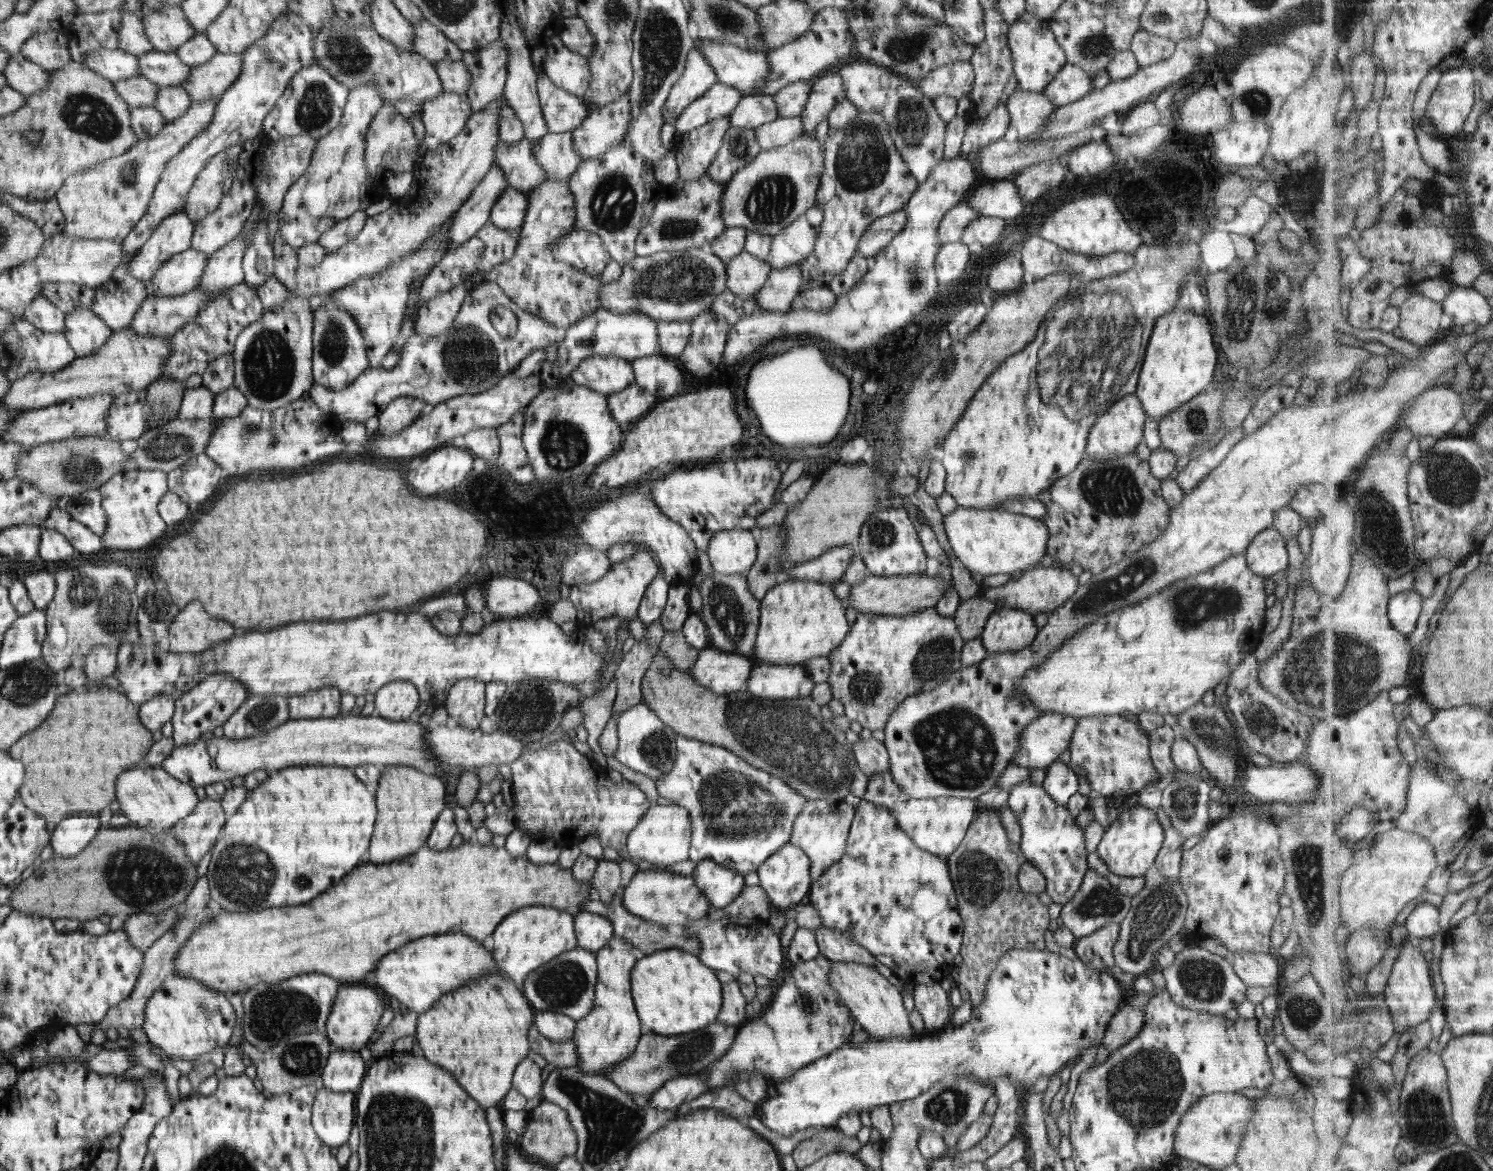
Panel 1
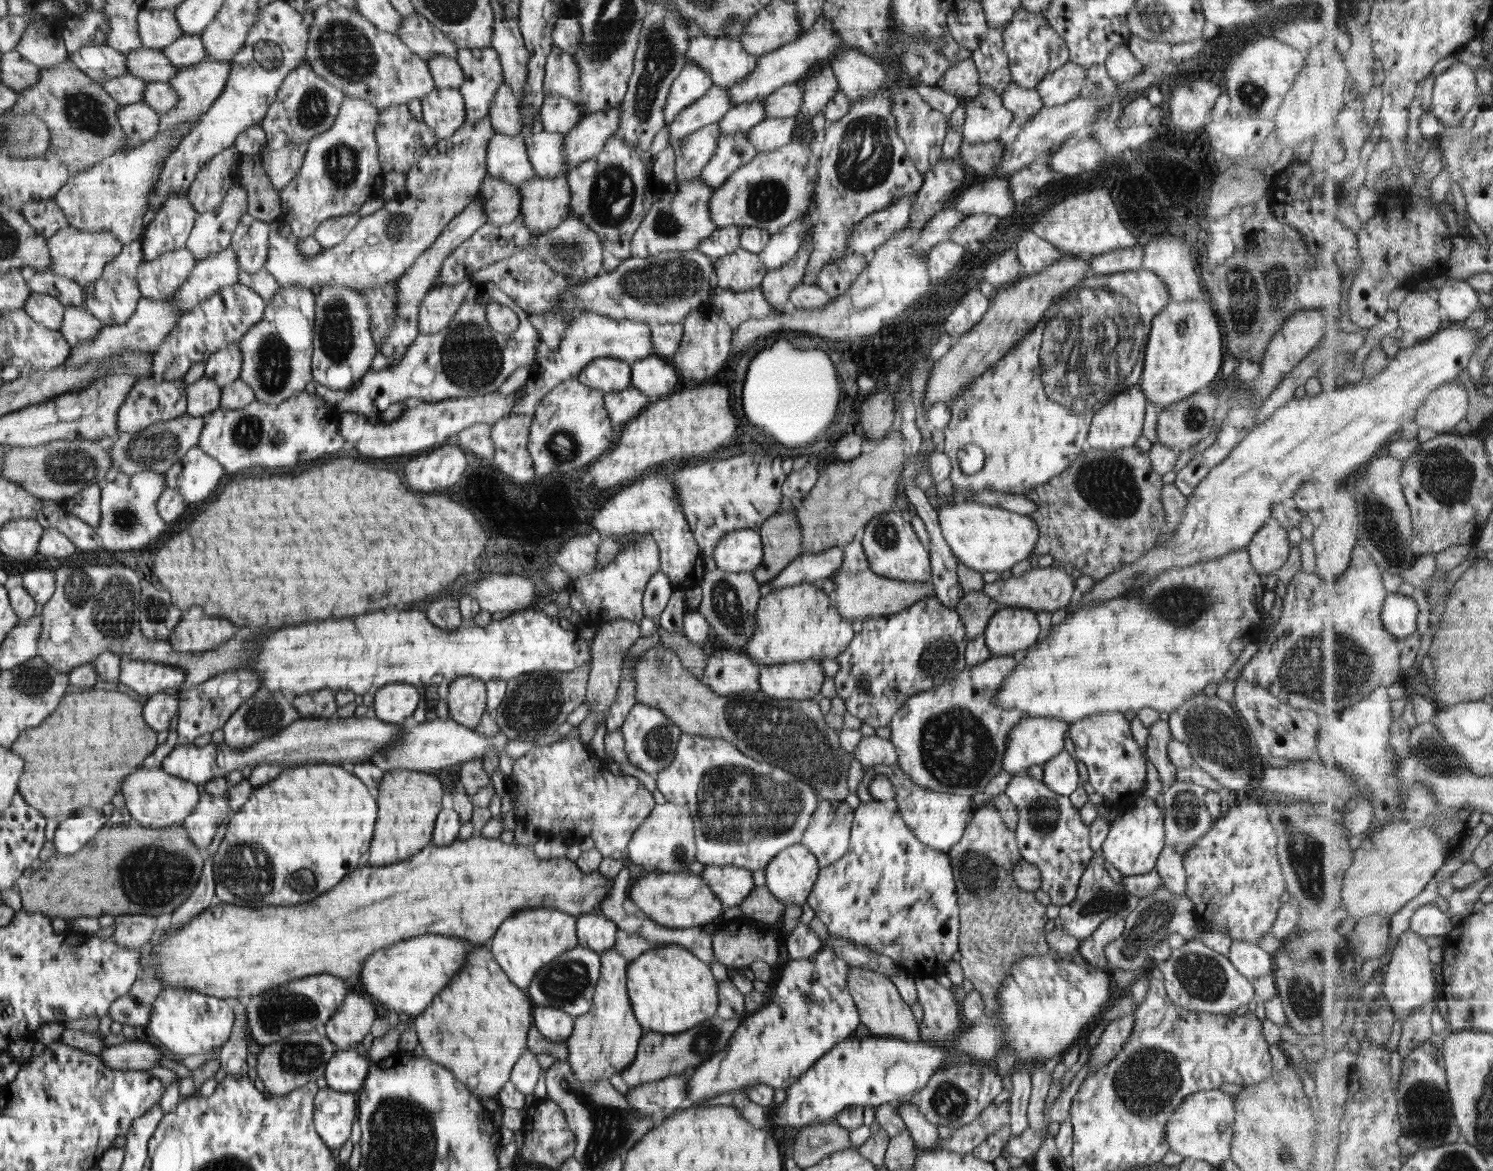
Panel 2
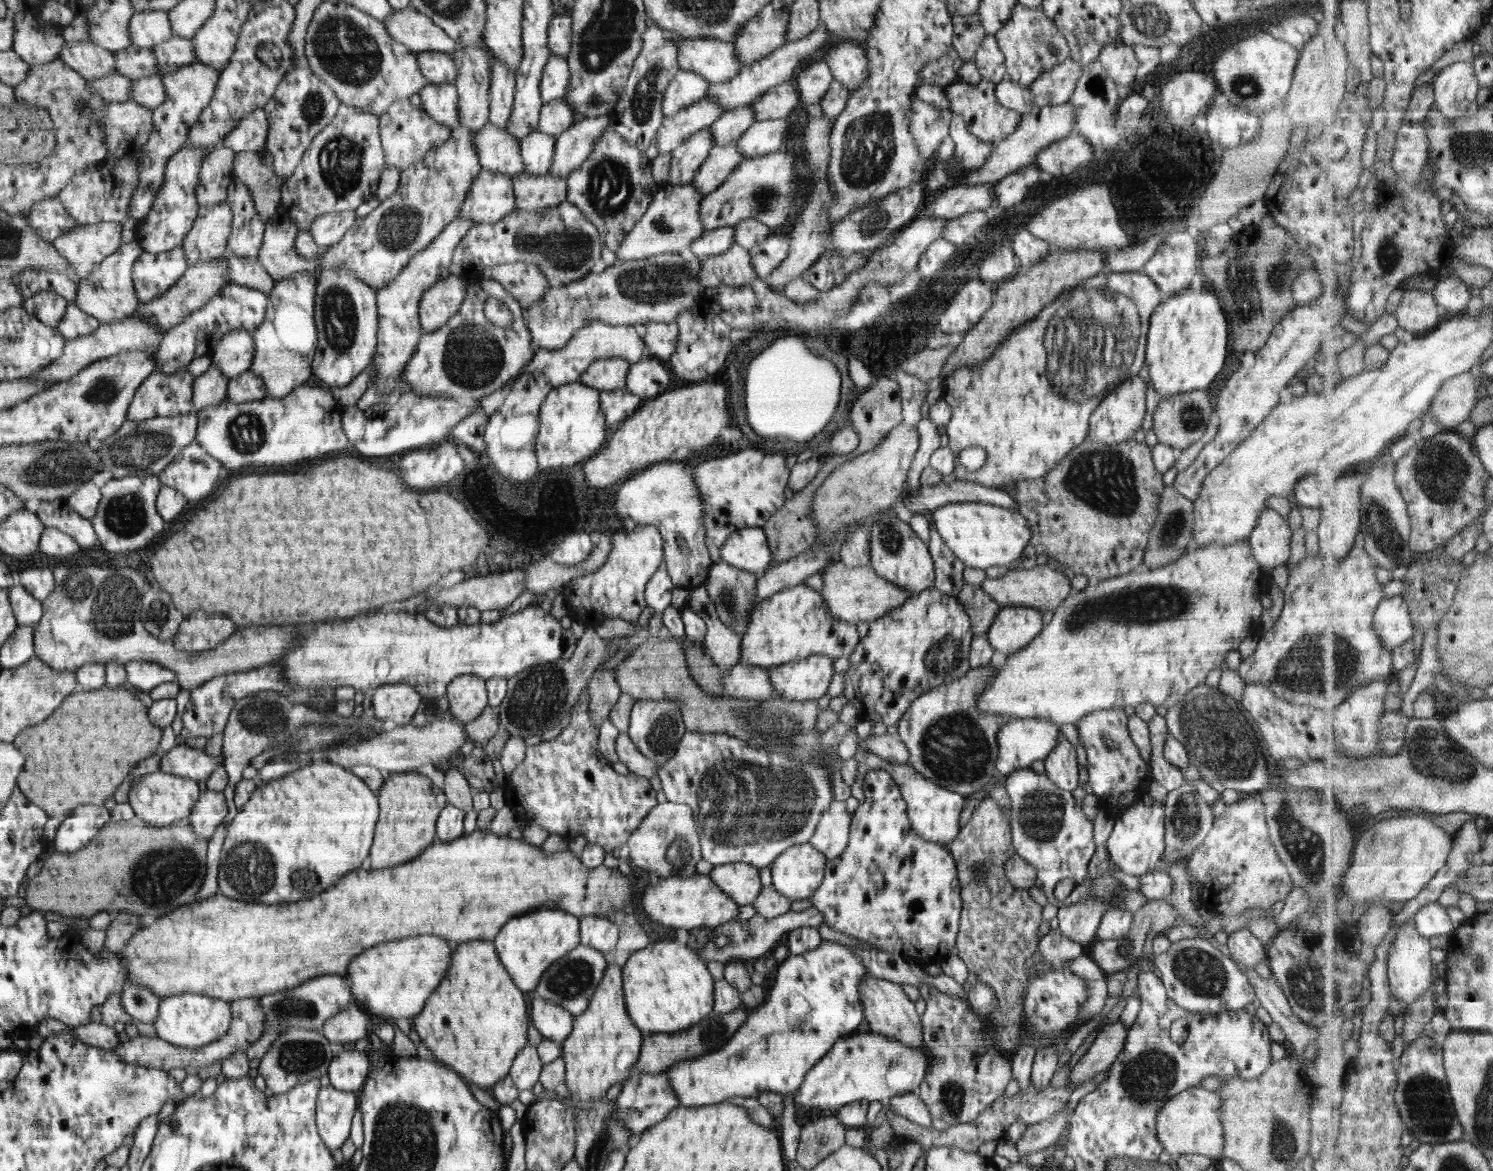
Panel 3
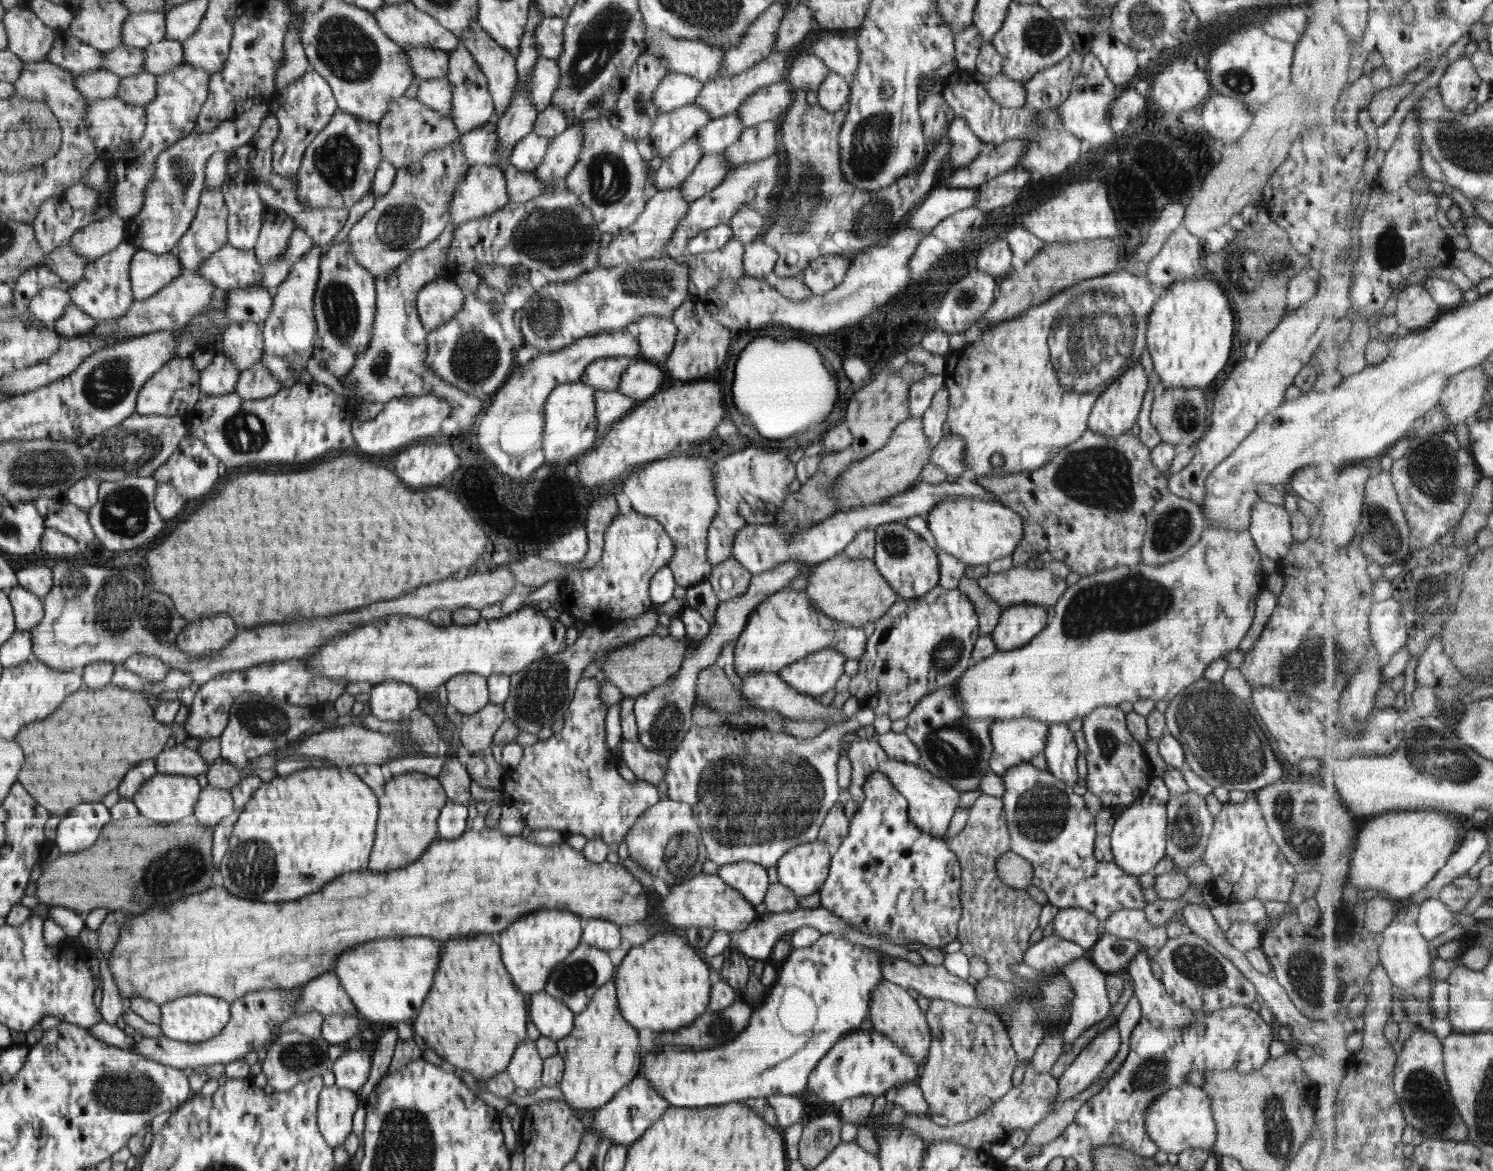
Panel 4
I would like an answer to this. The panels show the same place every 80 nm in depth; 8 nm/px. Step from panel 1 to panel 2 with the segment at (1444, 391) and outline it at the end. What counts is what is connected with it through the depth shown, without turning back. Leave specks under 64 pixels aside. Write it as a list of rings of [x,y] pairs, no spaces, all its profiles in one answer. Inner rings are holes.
[[[1453,381],[1431,392],[1425,405],[1420,407],[1416,421],[1422,427],[1434,428],[1442,434],[1458,428],[1469,414],[1470,392]]]

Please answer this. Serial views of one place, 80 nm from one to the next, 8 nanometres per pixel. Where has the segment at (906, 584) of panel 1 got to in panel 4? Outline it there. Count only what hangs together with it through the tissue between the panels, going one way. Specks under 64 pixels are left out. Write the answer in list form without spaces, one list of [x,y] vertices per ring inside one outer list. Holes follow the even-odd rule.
[[[843,553],[830,558],[829,560],[810,566],[808,581],[810,584],[804,592],[810,597],[811,603],[826,616],[842,624],[866,624],[866,620],[878,620],[885,612],[900,599],[899,594],[880,575],[873,559],[860,559],[851,561]]]

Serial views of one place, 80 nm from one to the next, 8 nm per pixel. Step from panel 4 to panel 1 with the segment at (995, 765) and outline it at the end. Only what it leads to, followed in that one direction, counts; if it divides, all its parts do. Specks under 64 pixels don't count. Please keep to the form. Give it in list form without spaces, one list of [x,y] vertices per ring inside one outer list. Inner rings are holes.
[[[1043,713],[1024,729],[1020,737],[1021,749],[1011,764],[1046,769],[1070,746],[1076,723],[1076,717]]]

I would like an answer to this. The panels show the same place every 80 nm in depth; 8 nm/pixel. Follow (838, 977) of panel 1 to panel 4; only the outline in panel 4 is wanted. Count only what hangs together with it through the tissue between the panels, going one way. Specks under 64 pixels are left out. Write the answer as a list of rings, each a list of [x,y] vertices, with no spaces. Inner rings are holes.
[[[884,980],[872,992],[869,1014],[872,1025],[874,1025],[873,1029],[882,1032],[882,1035],[892,1040],[904,1054],[912,1056],[919,1064],[919,1068],[922,1069],[922,1066],[926,1064],[928,1054],[930,1054],[932,1035],[930,1035],[926,1016],[924,1012],[921,1012],[917,1000],[914,1000],[904,988]]]

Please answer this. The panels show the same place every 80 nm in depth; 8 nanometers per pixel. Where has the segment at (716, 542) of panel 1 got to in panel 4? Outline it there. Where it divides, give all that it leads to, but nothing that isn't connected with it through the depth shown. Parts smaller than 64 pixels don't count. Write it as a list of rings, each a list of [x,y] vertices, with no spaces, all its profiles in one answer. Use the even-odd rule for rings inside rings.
[[[960,476],[956,482],[944,480],[938,484],[918,481],[904,493],[900,493],[900,495],[896,495],[892,499],[884,501],[884,503],[852,508],[852,511],[846,513],[836,513],[832,517],[820,521],[814,527],[802,529],[802,531],[796,531],[796,533],[784,533],[774,524],[746,526],[734,536],[731,555],[738,563],[742,564],[742,567],[747,568],[751,575],[761,574],[780,566],[780,564],[794,562],[794,560],[804,562],[807,567],[818,565],[820,562],[843,553],[857,536],[857,533],[862,530],[871,530],[882,524],[900,522],[903,518],[920,516],[926,519],[927,514],[938,503],[944,501],[944,499],[956,499],[956,497],[994,501],[994,494],[986,492],[982,485],[975,483],[974,480],[966,476]]]

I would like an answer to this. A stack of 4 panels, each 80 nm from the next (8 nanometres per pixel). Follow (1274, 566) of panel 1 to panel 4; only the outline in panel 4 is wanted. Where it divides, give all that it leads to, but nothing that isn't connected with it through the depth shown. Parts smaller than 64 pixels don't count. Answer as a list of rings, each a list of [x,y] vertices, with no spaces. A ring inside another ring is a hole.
[[[1258,500],[1250,513],[1248,532],[1262,556],[1275,563],[1289,554],[1294,540],[1291,530],[1291,506],[1274,505]]]

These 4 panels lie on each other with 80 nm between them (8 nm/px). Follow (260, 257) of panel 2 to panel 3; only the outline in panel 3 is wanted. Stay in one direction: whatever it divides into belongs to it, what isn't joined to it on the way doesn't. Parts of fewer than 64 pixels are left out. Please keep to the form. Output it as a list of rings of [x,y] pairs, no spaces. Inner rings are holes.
[[[236,174],[229,184],[226,202],[233,207],[233,232],[229,236],[228,250],[246,260],[257,260],[262,246],[265,220],[254,208],[248,187]]]

